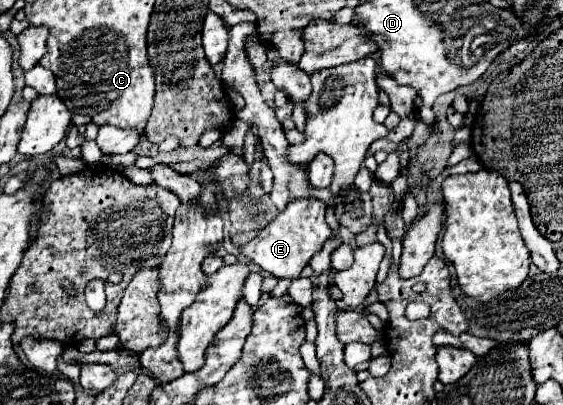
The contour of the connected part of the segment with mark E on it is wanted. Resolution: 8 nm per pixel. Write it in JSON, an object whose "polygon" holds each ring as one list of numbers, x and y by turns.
{"polygon":[[300,198,288,204,284,212,276,216,264,230,258,232,258,236,242,246,242,254,252,260,256,266,260,266,264,272,276,276,276,278,298,278,304,266,310,264,312,256,322,250,322,244,330,238,332,230,324,220,326,204,316,198]]}

